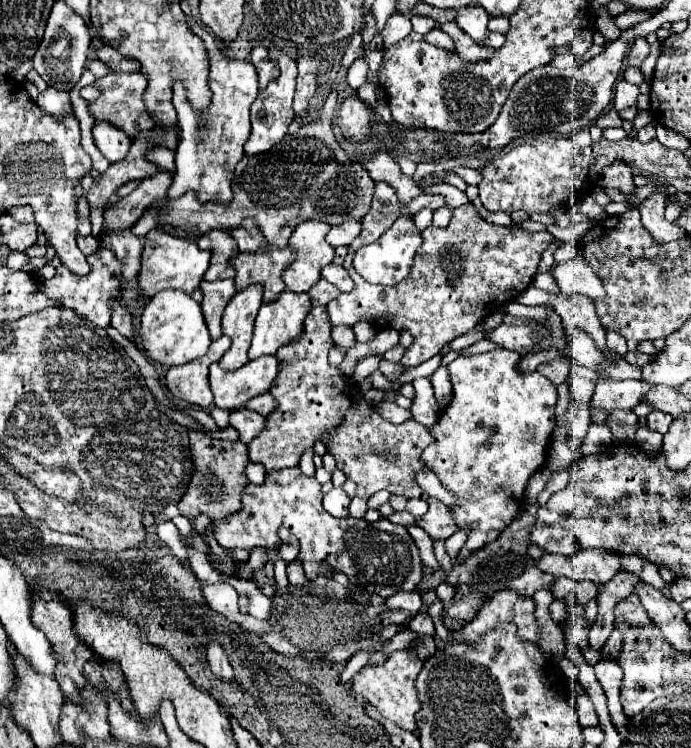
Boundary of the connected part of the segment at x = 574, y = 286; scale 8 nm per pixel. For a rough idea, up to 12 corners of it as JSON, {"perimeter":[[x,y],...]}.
{"perimeter":[[580,255],[554,263],[562,293],[606,297],[602,281]]}

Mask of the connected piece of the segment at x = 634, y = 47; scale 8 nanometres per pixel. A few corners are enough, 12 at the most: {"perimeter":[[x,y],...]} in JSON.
{"perimeter":[[644,37],[634,39],[628,65],[640,67],[650,45]]}

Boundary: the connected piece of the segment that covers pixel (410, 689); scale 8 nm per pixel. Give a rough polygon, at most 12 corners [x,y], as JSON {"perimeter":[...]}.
{"perimeter":[[396,651],[354,675],[352,689],[404,731],[420,709],[422,661]]}

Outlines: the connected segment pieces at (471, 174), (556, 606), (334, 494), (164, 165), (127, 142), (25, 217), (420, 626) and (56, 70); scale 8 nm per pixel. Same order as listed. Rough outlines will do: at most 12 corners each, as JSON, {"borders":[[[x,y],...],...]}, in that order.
{"borders":[[[456,167],[460,175],[468,185],[478,185],[482,175],[476,169]],[[555,599],[549,607],[553,621],[560,623],[566,613],[564,600]],[[340,487],[324,495],[324,509],[348,517],[348,495]],[[174,149],[150,151],[160,171],[174,171]],[[106,121],[94,123],[100,153],[116,163],[128,155],[132,139]],[[12,207],[10,215],[18,223],[32,223],[34,215],[30,207]],[[423,604],[409,623],[418,635],[436,638],[435,627]],[[54,3],[34,69],[58,91],[82,77],[90,35]]]}

